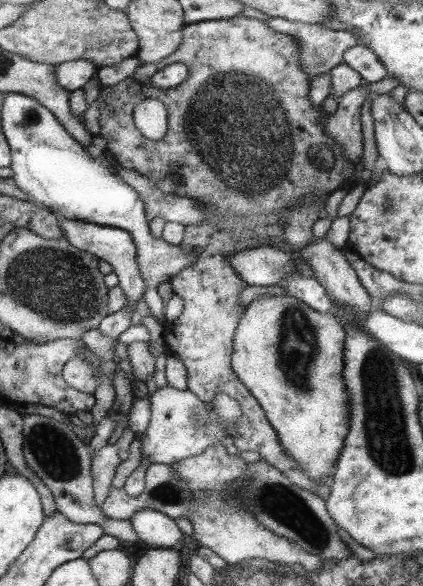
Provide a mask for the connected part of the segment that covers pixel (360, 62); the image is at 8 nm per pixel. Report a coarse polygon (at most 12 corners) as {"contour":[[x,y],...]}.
{"contour":[[361,44],[343,53],[343,63],[369,84],[387,78],[381,58]]}

